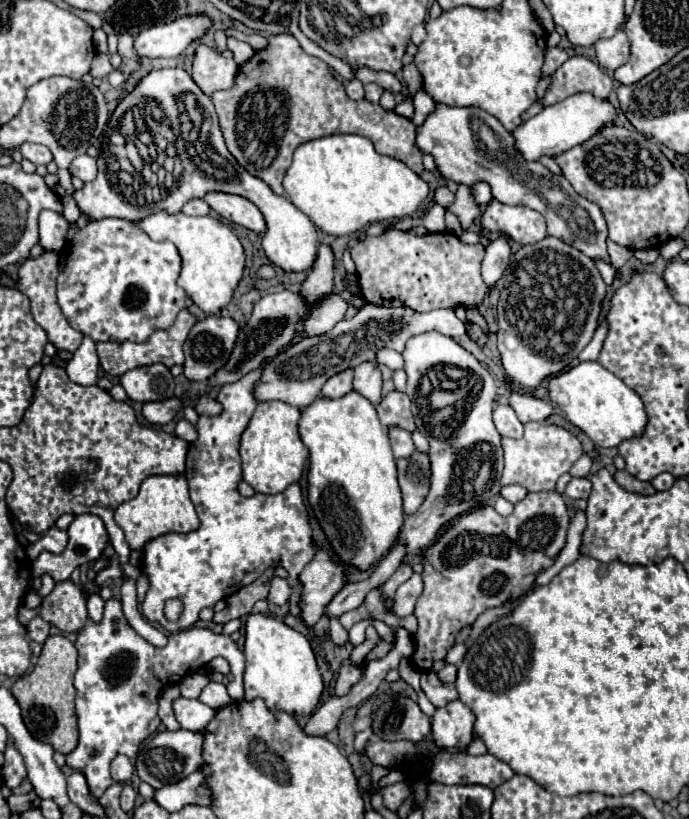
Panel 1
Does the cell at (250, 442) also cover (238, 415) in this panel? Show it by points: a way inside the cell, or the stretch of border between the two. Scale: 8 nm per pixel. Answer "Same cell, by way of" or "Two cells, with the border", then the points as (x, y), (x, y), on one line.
Two cells, with the border (243, 479), (241, 456), (239, 453), (240, 438), (259, 403)

